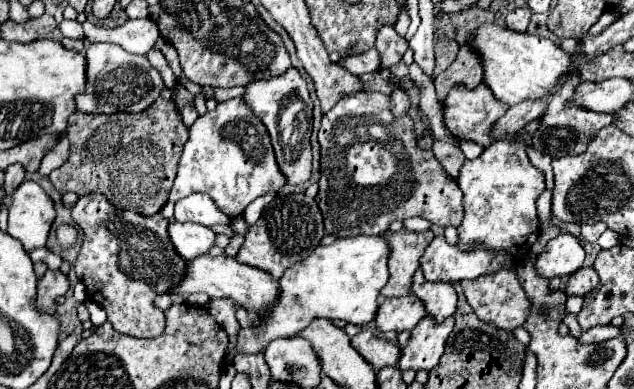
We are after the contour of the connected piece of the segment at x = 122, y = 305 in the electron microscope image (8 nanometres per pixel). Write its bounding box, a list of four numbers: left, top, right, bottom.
[72,194,188,338]

